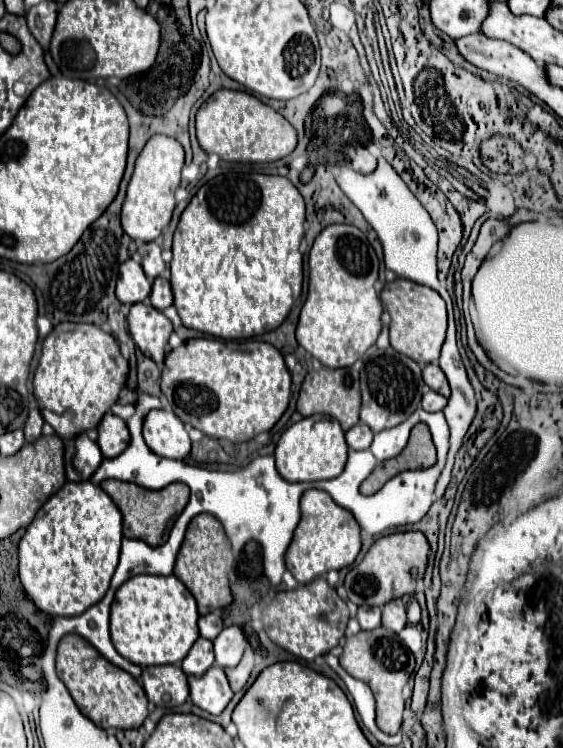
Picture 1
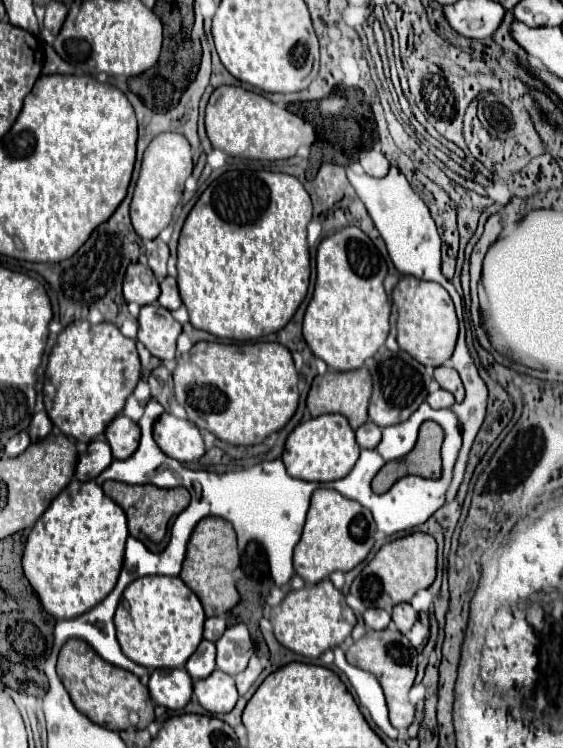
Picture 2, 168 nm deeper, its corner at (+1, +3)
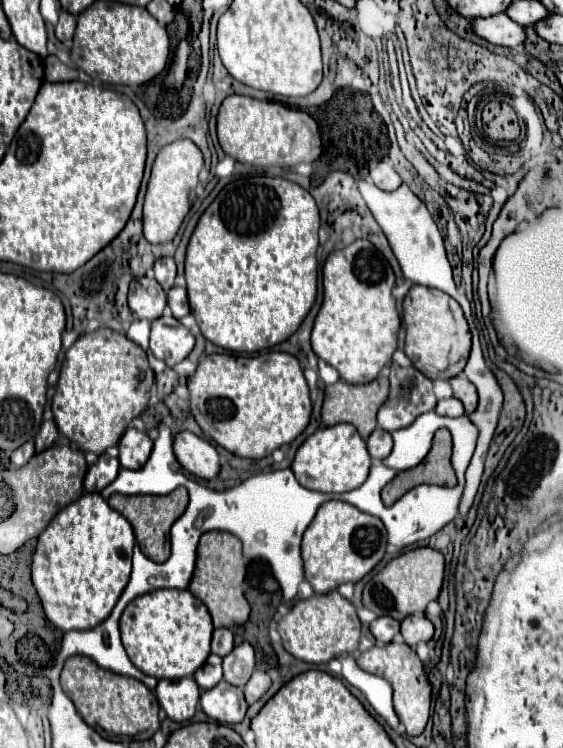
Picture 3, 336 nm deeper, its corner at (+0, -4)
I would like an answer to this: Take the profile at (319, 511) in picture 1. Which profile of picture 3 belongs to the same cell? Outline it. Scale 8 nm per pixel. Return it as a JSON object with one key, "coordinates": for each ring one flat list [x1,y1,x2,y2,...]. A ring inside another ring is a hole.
{"coordinates":[[339,500,325,502,311,526,305,530,301,554,305,560,305,580,317,594,327,594,345,582,359,582,385,556,387,530,383,522,355,506]]}

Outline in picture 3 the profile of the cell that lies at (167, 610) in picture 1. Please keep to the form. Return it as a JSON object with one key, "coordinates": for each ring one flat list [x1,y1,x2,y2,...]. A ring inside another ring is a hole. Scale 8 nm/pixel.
{"coordinates":[[155,590,139,596,121,616,121,640,131,662,159,680,193,676,211,654,211,634,211,616,189,590]]}

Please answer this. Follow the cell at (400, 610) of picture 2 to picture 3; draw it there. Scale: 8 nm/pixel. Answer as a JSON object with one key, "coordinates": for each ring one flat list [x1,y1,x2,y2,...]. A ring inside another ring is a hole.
{"coordinates":[[421,614,407,616,401,622,401,636,411,648,415,648,419,642,429,642,433,638,433,624]]}

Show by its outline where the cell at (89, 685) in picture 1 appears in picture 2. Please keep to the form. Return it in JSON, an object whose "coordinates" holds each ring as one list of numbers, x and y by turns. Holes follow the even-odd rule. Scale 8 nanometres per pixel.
{"coordinates":[[68,639,58,655,58,675,70,693,74,707,90,717,90,721,114,729,146,729,154,719,154,701,150,701,148,687,136,675,104,661,86,641]]}

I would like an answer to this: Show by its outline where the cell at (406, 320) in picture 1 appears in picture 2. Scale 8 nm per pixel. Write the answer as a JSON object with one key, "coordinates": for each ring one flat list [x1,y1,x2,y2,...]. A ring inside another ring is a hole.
{"coordinates":[[406,275,400,277,400,281,392,289,392,303,398,309,396,341,400,349,408,355,414,355,414,359,418,359,422,365,438,367,446,363,454,351,454,343,458,337,458,319,448,291,438,283,420,281]]}

